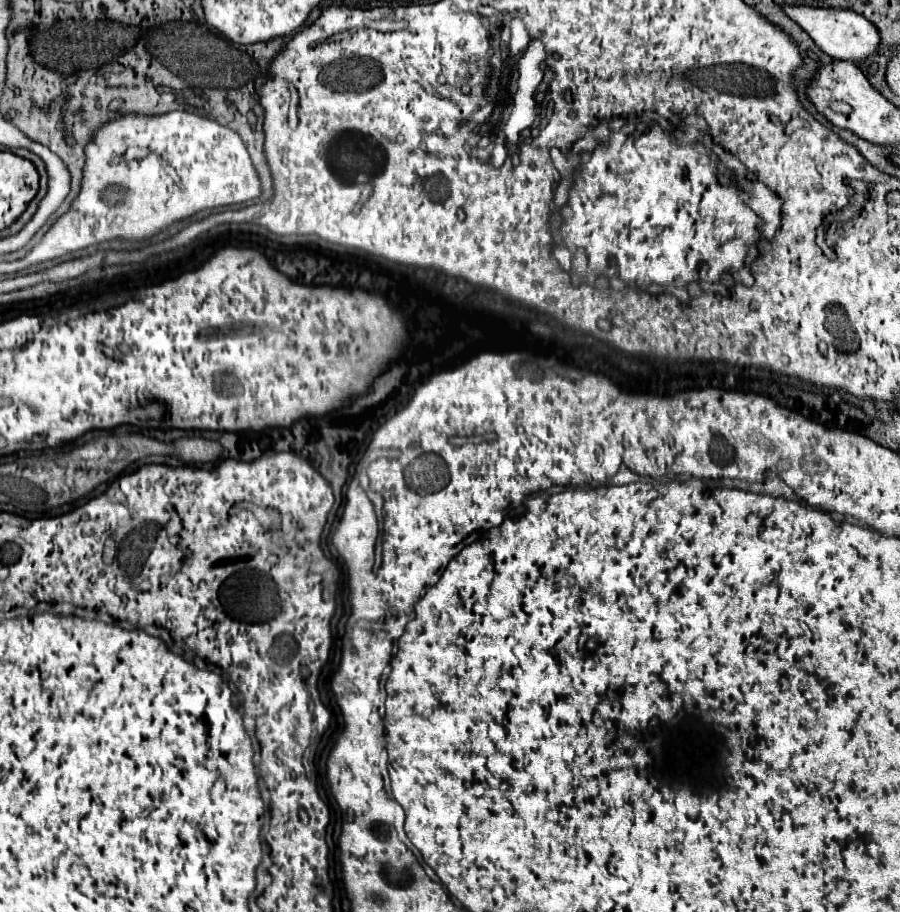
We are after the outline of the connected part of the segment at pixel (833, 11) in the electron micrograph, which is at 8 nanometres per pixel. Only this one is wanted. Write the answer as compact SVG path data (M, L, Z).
M782 6L788 18L792 18L812 40L814 44L826 52L834 60L850 60L856 62L858 58L870 56L880 42L880 34L872 22L862 18L856 12L846 8L814 8L814 6Z

